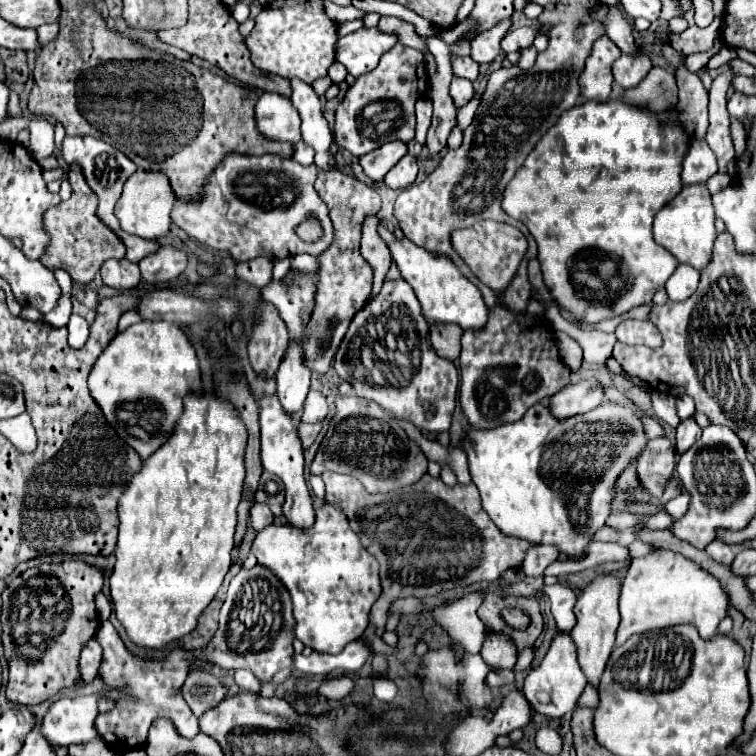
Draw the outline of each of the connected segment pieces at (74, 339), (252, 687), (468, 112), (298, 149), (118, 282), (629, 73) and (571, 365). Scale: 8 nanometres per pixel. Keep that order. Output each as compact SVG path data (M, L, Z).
M72 314L70 316L70 322L68 322L68 342L72 348L80 348L86 344L88 340L88 322L78 316L78 314Z
M236 670L234 680L236 680L240 690L248 690L248 692L254 692L254 694L260 692L260 680L250 670Z
M476 92L474 98L472 98L472 102L470 102L468 106L464 106L464 108L458 110L458 124L460 124L460 128L466 128L466 126L472 122L472 118L474 118L474 114L476 114L482 98L484 98L484 96L482 96L480 92Z
M300 140L300 142L294 146L294 158L296 158L300 164L312 164L312 162L314 162L314 148L310 148L304 140Z
M126 258L124 260L108 260L104 262L102 270L102 280L106 286L110 288L118 288L118 290L130 290L130 288L136 288L140 284L140 268L138 264L132 264L128 262Z
M642 52L636 56L622 54L620 60L614 62L614 80L622 88L634 88L644 80L650 68L652 68L652 62L646 54Z
M556 330L554 332L556 336L556 346L558 346L558 354L560 354L560 360L572 371L575 372L582 366L582 348L576 340L572 340L566 332L560 332Z

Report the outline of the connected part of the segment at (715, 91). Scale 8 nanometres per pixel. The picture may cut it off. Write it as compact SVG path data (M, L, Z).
M732 70L720 74L710 88L710 126L706 134L706 142L718 158L718 174L726 174L726 164L734 158L734 144L730 136L730 114L726 110L726 94L730 90Z

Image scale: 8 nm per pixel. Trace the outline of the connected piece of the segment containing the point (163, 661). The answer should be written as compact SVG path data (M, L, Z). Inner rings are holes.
M110 620L100 624L94 638L102 646L102 662L100 662L98 678L106 686L118 686L120 692L134 696L134 700L118 700L110 712L98 714L96 728L98 728L100 736L106 740L106 744L110 744L110 746L122 744L122 750L144 746L146 738L148 738L148 728L158 718L170 720L174 724L176 732L184 738L194 738L200 732L196 716L192 714L192 710L180 694L180 688L182 688L186 674L190 670L190 664L192 664L190 662L192 654L188 650L174 648L168 656L164 656L160 660L132 656L132 652L128 652L128 648L120 640L120 636L118 636L116 628L110 624Z

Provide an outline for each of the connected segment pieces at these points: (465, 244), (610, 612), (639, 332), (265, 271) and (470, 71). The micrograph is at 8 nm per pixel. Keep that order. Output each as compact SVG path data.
M482 220L470 228L456 230L456 234L452 234L452 244L480 282L496 290L504 290L510 284L526 252L526 238L518 228L492 220Z
M598 576L592 580L590 586L578 596L578 602L574 606L576 614L576 626L568 632L578 654L578 664L586 676L586 680L598 688L600 676L606 668L606 662L612 654L614 648L614 636L616 628L620 622L620 612L618 612L618 598L620 598L620 580L616 576Z
M622 320L616 328L618 342L624 344L646 346L656 348L663 342L658 328L648 320Z
M254 258L254 260L246 260L246 262L240 262L236 266L236 276L258 286L258 288L264 288L272 282L272 268L274 268L274 262L270 258Z
M470 56L454 58L452 60L452 72L454 72L454 76L460 76L460 78L466 78L466 80L474 82L478 78L478 64L472 62Z

